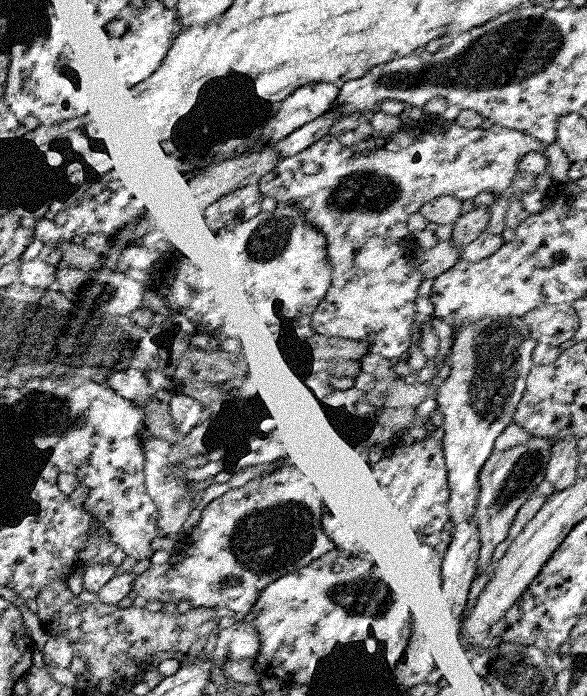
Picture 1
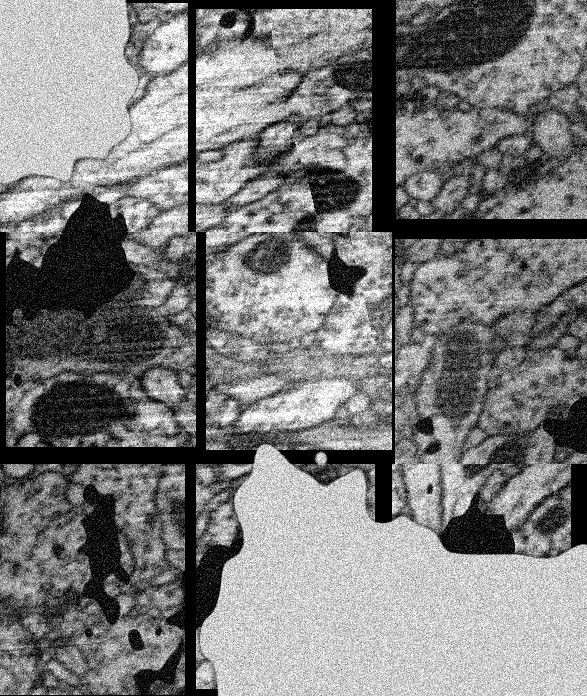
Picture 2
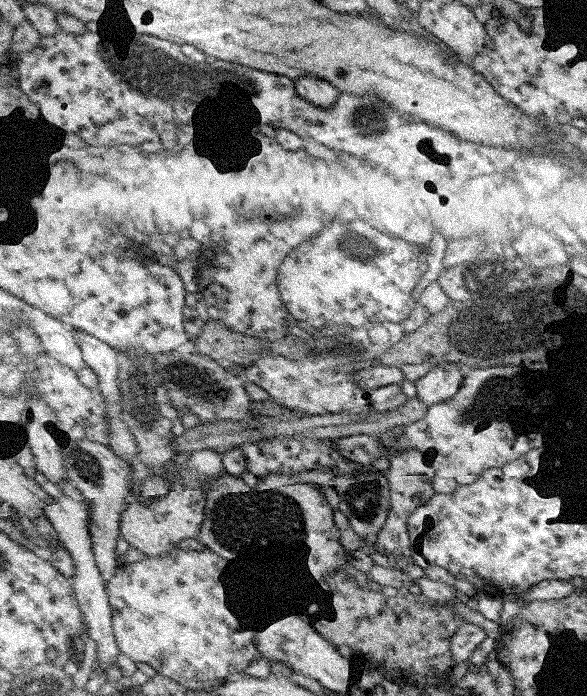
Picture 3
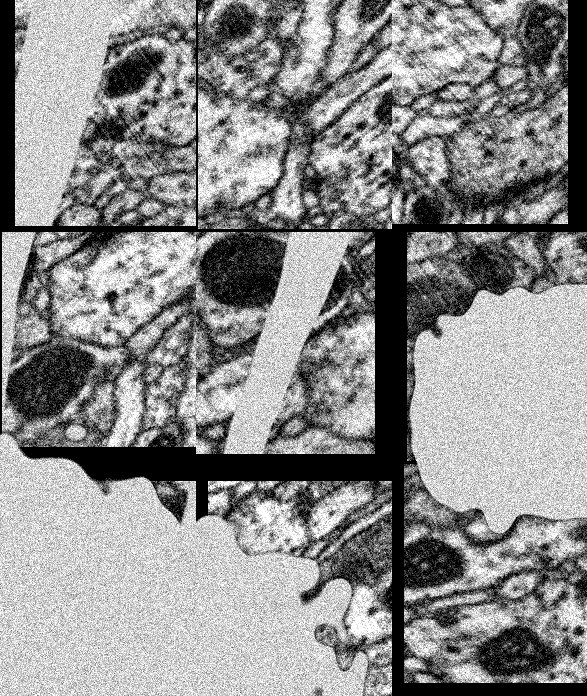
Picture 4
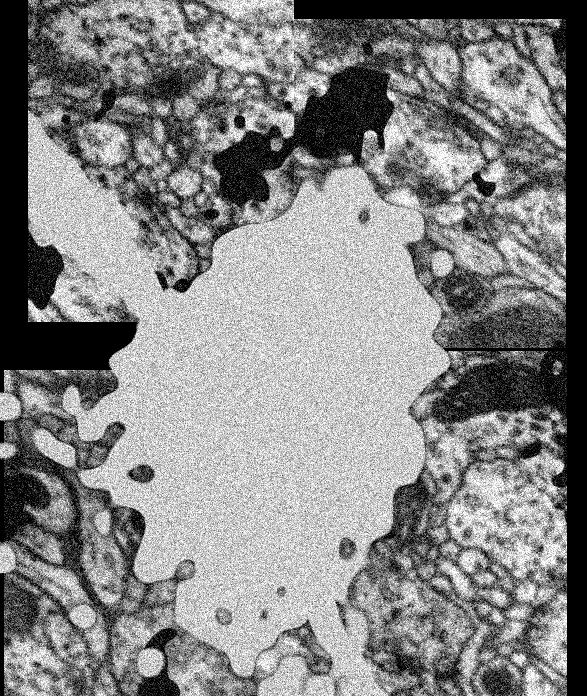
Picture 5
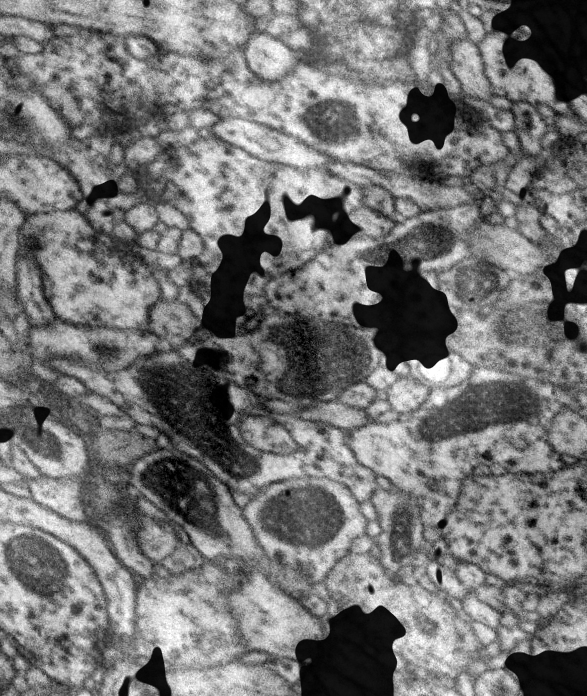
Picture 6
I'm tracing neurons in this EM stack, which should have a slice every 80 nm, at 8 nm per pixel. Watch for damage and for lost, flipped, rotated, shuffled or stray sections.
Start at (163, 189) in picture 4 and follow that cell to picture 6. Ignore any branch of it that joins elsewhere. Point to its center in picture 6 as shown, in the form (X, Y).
(38, 184)

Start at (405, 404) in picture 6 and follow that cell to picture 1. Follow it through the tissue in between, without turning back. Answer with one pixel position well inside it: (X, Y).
(131, 385)

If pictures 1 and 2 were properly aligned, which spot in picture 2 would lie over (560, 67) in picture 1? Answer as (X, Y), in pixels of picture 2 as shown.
(534, 45)

